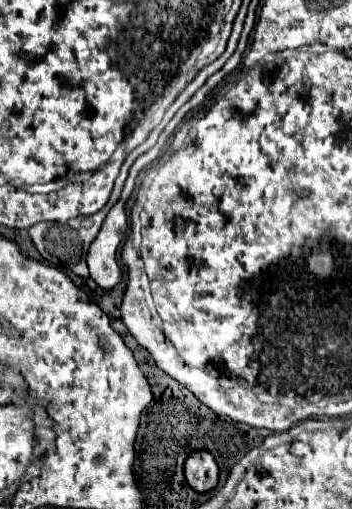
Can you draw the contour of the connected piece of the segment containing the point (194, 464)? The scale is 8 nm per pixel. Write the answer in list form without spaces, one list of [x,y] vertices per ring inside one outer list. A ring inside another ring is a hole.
[[[192,452],[184,464],[186,482],[196,492],[208,492],[218,484],[218,466],[208,452]]]

